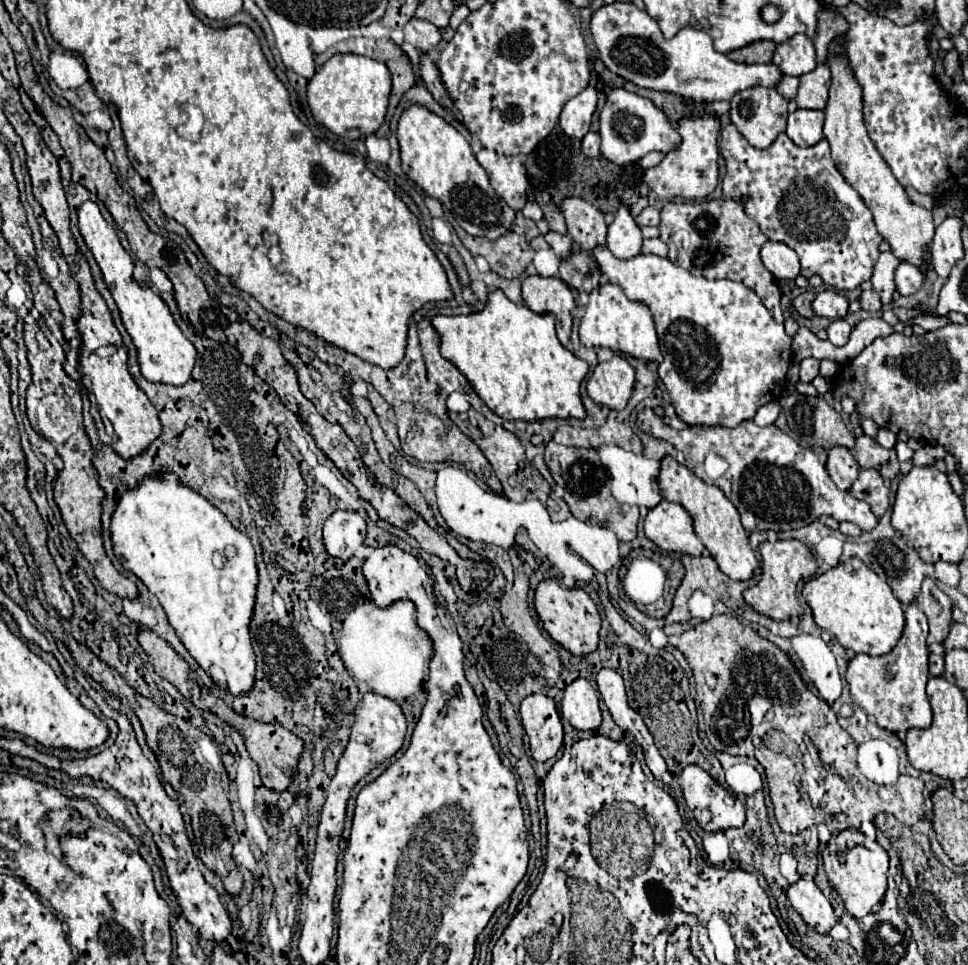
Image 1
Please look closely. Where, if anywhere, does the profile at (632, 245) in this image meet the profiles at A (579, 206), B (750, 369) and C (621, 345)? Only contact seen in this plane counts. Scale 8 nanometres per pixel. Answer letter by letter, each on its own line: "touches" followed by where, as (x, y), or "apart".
A: touches (606, 235)
B: touches (620, 257)
C: apart

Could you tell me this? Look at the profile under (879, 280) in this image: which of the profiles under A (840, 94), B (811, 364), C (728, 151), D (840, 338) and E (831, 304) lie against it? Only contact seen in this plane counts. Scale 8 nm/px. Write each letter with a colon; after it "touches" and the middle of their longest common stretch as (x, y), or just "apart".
A: touches (896, 255)
B: apart
C: touches (873, 266)
D: apart
E: apart

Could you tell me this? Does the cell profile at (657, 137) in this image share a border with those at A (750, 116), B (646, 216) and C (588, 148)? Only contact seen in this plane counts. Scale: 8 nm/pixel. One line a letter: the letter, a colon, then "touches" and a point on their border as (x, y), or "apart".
A: apart
B: apart
C: touches (600, 143)

